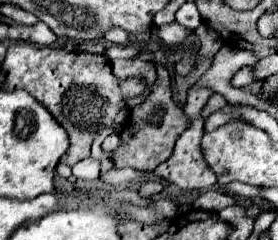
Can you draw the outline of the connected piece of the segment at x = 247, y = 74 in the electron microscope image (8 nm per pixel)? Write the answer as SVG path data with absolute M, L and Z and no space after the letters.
M250 66L243 67L233 77L232 84L235 87L245 87L256 82L255 73Z

